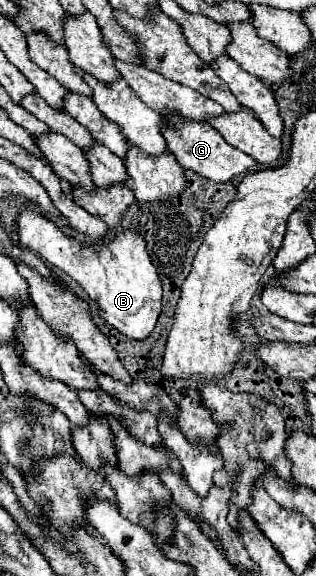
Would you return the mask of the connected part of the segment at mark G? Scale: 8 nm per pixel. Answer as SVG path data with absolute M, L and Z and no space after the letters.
M176 115L166 117L166 121L168 121L168 125L164 129L166 143L168 143L170 151L174 153L174 157L178 159L178 163L184 169L196 171L198 175L202 175L206 179L212 179L214 183L224 183L224 181L234 179L240 173L252 171L258 165L246 153L234 149L232 145L226 145L226 141L222 141L222 137L216 133L216 129L212 129L208 123L206 125L200 125L200 123L194 123L194 121L192 123L184 123Z

